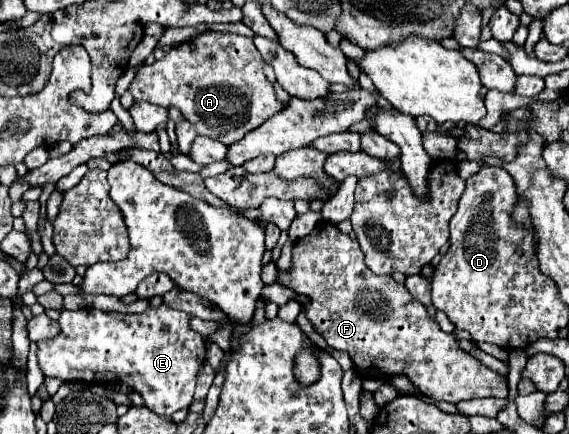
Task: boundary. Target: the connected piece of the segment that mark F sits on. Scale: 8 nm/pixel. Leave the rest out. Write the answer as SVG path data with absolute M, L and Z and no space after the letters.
M319 222L315 232L307 234L293 246L293 268L289 274L279 274L277 282L293 288L297 294L311 298L305 306L307 318L325 338L327 346L335 350L347 350L353 364L365 378L389 378L405 374L425 396L433 400L459 402L471 398L507 398L507 376L483 366L479 360L469 356L457 340L445 334L435 320L427 314L427 308L417 302L403 284L397 284L389 276L373 274L363 260L359 242L353 242L349 234L343 234L331 222Z

